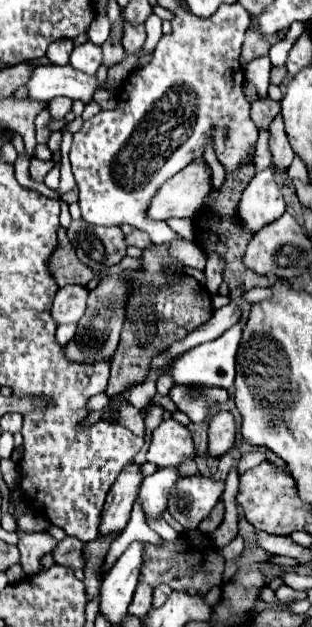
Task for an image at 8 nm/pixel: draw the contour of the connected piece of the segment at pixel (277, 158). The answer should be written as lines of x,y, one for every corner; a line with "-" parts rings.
282,113
276,115
276,119
270,125
270,151
272,151
272,167
276,169
288,169
294,157
294,151
290,147
286,129
284,129
284,117

